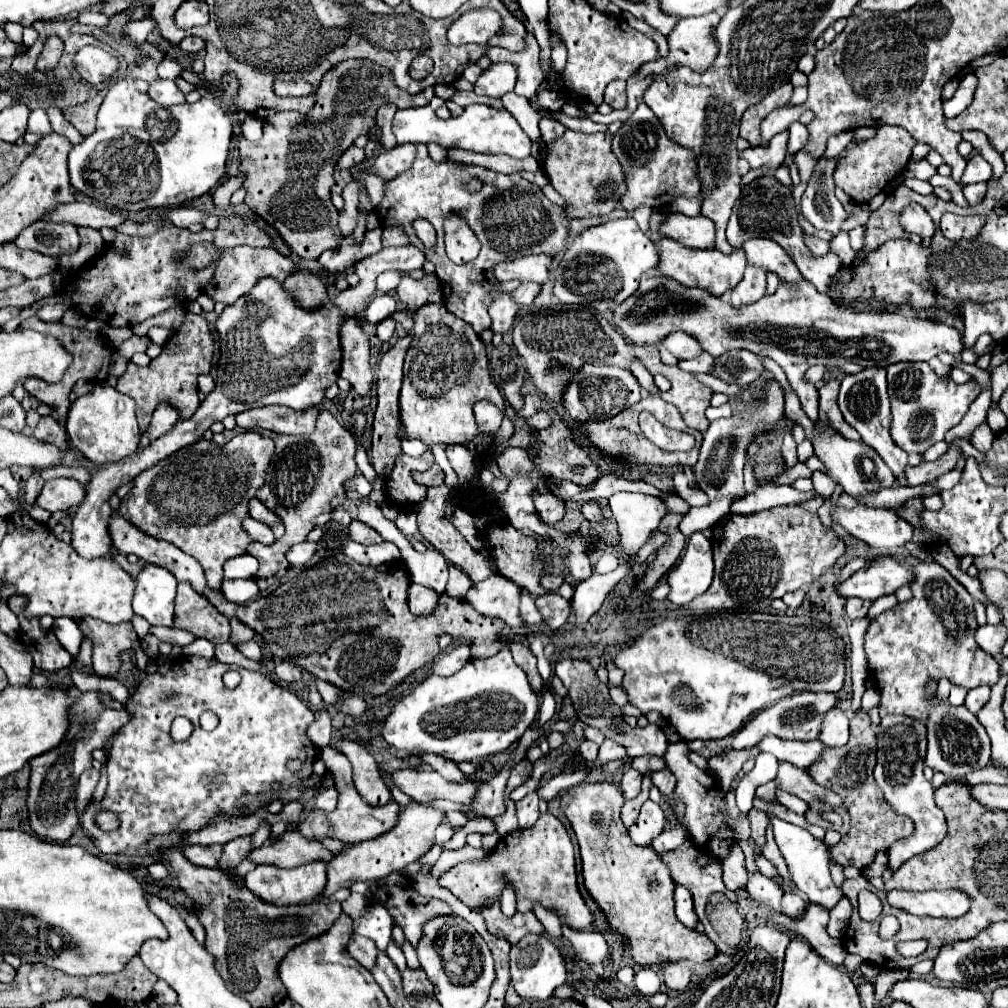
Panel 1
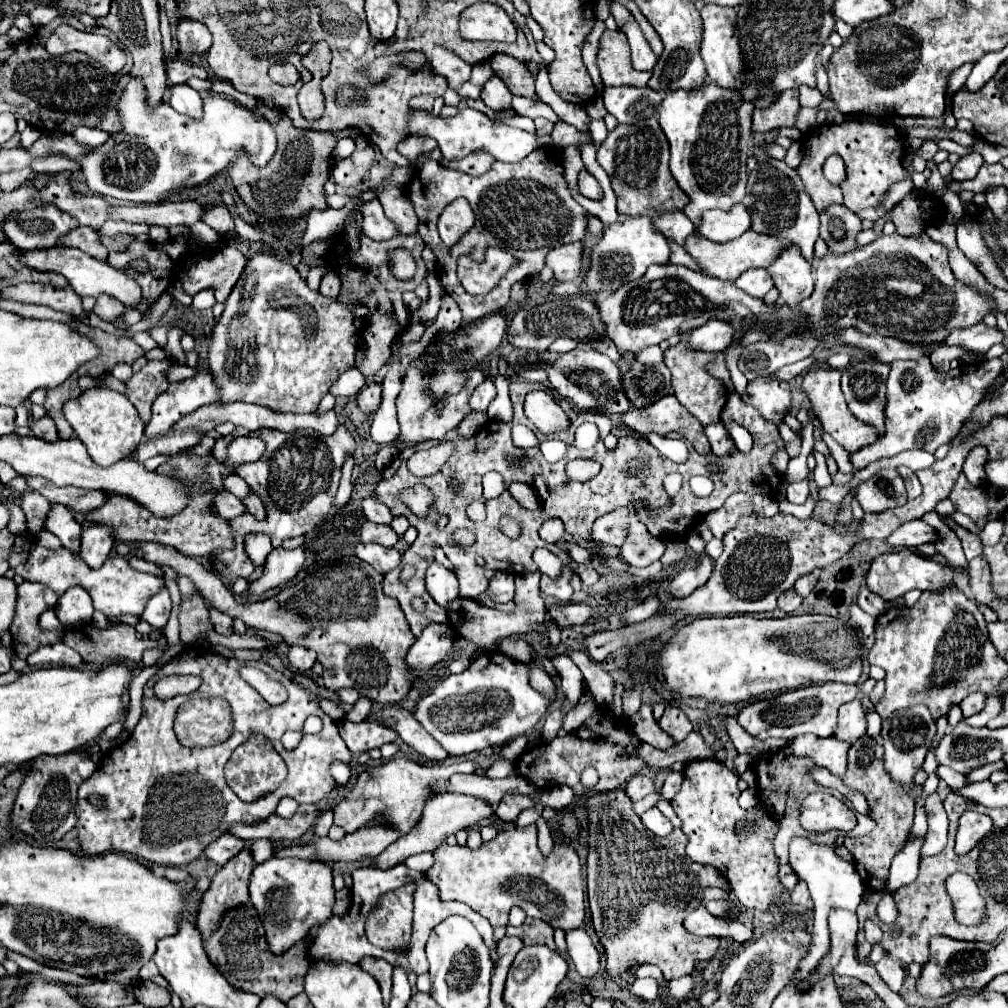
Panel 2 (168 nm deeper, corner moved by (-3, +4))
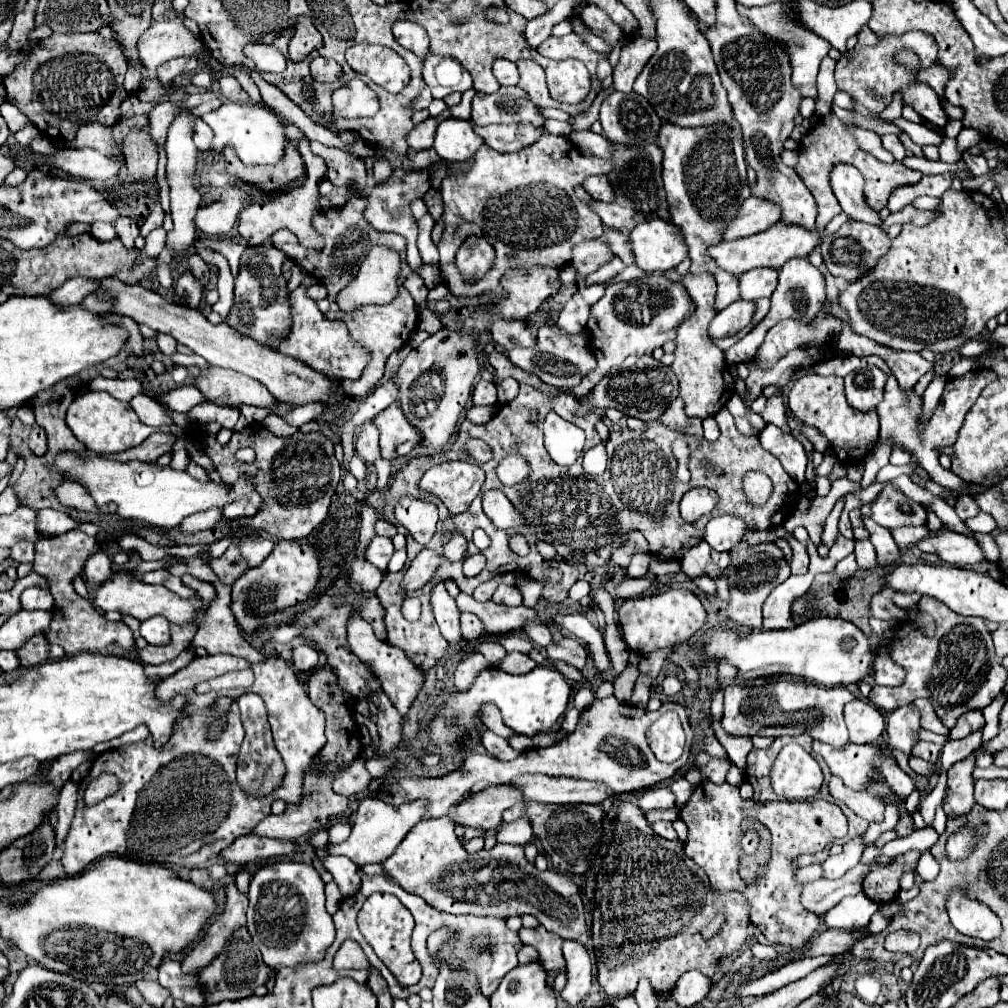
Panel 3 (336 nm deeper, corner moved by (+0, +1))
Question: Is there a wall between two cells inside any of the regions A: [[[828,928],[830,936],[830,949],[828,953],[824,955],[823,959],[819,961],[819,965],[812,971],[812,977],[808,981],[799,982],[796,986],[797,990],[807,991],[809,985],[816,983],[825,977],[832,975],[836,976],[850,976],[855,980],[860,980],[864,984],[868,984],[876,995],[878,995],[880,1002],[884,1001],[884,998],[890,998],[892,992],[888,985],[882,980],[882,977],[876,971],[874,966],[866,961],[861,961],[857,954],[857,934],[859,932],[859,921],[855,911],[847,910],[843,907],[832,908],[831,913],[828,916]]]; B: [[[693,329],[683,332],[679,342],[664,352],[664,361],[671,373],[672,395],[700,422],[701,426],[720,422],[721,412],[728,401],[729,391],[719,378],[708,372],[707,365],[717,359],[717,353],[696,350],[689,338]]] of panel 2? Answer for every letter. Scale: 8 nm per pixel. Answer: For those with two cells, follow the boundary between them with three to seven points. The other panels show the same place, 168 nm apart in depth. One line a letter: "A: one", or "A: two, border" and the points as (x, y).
A: one
B: one

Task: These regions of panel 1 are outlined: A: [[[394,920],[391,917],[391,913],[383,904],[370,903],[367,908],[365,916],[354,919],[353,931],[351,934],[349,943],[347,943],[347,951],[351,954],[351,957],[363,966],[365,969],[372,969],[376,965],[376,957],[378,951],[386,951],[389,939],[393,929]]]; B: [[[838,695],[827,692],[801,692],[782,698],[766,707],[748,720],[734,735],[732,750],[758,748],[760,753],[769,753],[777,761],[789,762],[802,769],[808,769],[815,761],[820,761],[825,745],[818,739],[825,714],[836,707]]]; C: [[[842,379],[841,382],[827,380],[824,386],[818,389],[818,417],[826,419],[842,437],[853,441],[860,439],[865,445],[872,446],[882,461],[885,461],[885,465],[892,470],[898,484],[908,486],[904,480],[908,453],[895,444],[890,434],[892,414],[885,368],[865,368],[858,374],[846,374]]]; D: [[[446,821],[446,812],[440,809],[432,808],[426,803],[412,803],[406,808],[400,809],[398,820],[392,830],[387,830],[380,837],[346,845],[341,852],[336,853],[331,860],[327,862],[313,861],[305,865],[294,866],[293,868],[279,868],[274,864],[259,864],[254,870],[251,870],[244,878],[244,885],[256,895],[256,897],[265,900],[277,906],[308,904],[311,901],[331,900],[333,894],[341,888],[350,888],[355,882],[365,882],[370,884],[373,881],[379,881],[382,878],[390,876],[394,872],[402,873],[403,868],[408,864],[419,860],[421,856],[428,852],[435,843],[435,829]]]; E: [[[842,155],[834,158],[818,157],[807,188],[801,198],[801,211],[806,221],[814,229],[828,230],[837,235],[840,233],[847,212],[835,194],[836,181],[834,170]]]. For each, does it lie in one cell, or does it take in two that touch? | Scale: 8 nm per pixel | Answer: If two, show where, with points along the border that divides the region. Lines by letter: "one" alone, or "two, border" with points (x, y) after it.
A: two, border (354, 933), (368, 936), (378, 950)
B: two, border (817, 739), (786, 740), (770, 734), (763, 737), (756, 746)
C: two, border (840, 382), (837, 397), (838, 407), (842, 417), (856, 431), (860, 438)
D: two, border (326, 862), (326, 882), (316, 900)
E: one

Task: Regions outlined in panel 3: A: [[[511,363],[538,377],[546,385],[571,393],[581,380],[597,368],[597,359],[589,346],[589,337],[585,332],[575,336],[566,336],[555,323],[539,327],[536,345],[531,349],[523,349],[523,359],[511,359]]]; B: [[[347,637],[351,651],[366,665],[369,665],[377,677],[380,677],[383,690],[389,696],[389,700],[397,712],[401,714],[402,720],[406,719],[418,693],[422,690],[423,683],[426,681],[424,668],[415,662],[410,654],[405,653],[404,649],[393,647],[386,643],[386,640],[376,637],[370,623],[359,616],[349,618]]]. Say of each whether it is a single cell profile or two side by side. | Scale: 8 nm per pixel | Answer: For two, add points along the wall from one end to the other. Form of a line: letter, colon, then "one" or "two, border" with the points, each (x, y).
A: one
B: one

